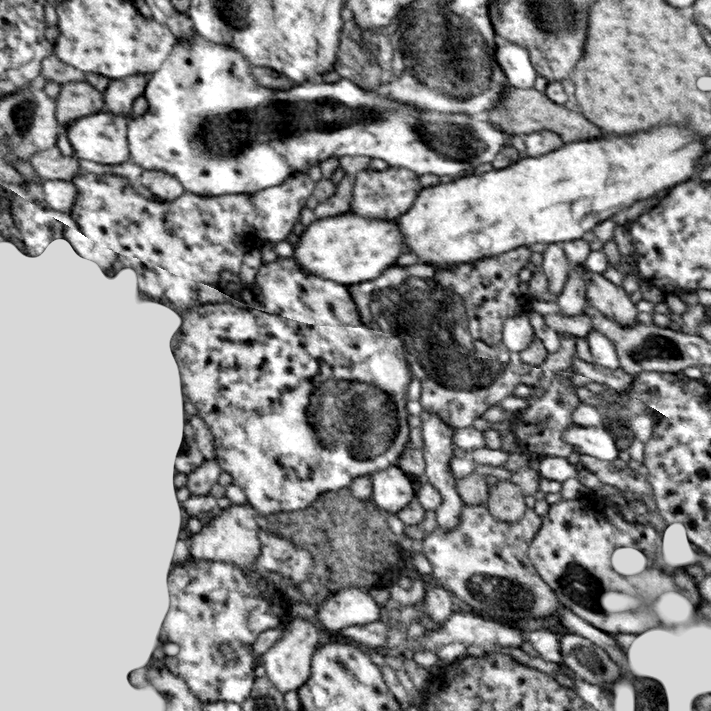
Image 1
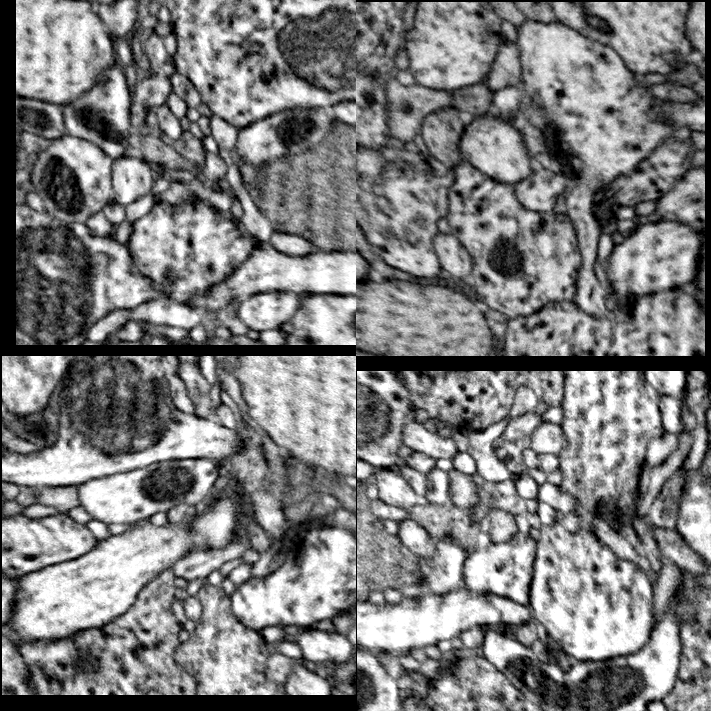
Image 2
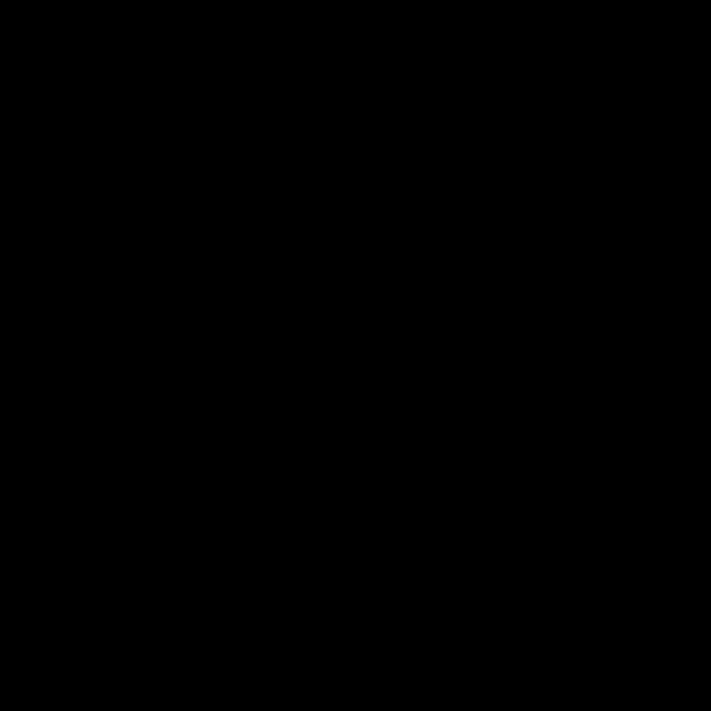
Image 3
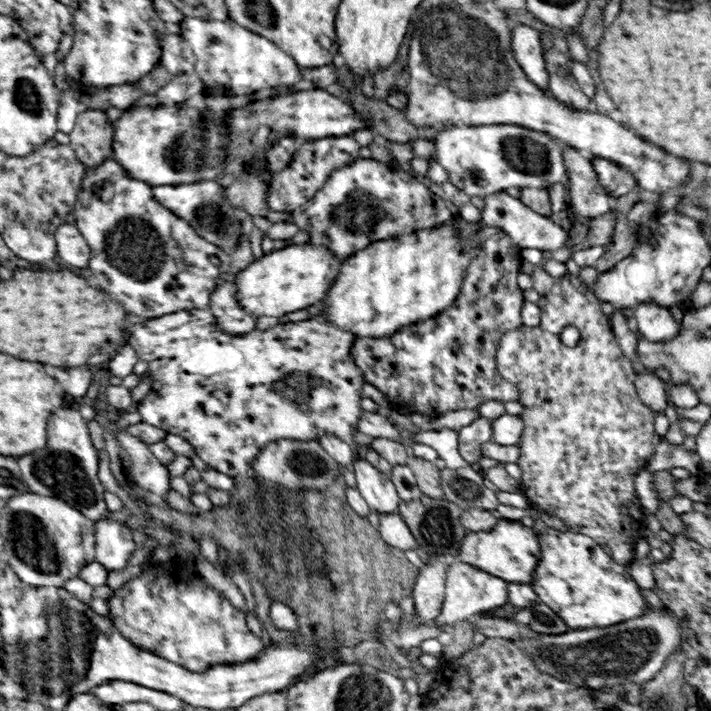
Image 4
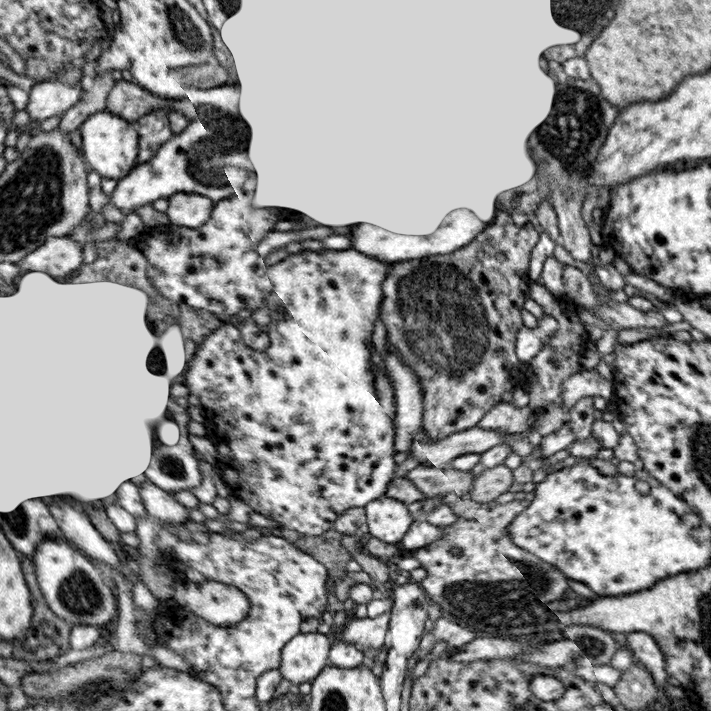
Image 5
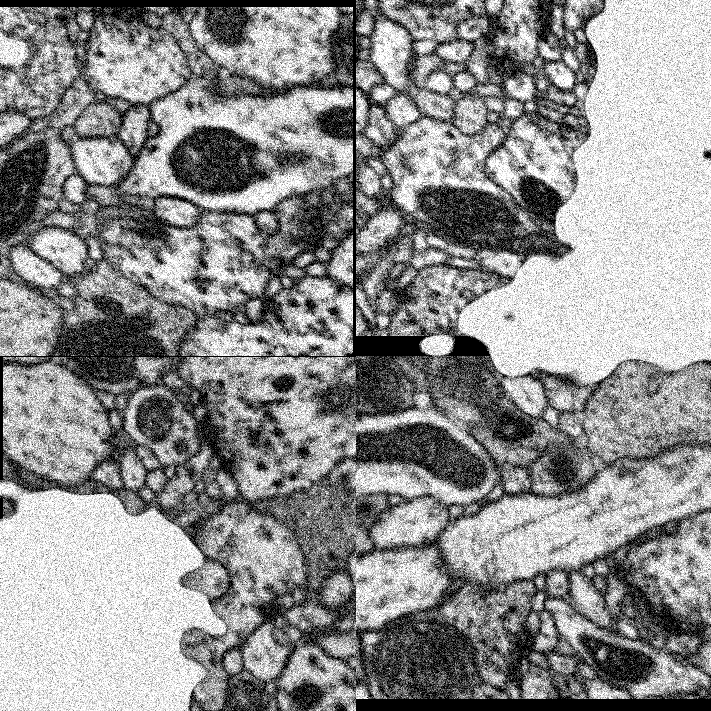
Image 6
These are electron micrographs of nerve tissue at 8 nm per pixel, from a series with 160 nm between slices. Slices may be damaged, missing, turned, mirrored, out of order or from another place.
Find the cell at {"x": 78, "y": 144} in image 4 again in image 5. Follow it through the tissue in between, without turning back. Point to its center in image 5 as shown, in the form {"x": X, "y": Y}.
{"x": 133, "y": 102}

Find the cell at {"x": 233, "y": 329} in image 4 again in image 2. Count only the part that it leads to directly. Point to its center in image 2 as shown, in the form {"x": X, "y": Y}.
{"x": 601, "y": 126}

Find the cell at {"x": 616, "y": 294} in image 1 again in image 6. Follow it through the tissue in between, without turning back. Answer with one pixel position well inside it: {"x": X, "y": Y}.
{"x": 582, "y": 596}

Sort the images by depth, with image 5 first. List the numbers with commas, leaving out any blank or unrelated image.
5, 6, 1, 2, 4

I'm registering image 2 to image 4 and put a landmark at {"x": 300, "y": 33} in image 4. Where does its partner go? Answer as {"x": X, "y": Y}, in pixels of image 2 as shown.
{"x": 633, "y": 36}

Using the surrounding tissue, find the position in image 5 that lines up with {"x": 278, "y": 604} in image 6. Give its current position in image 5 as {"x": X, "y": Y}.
{"x": 308, "y": 620}

